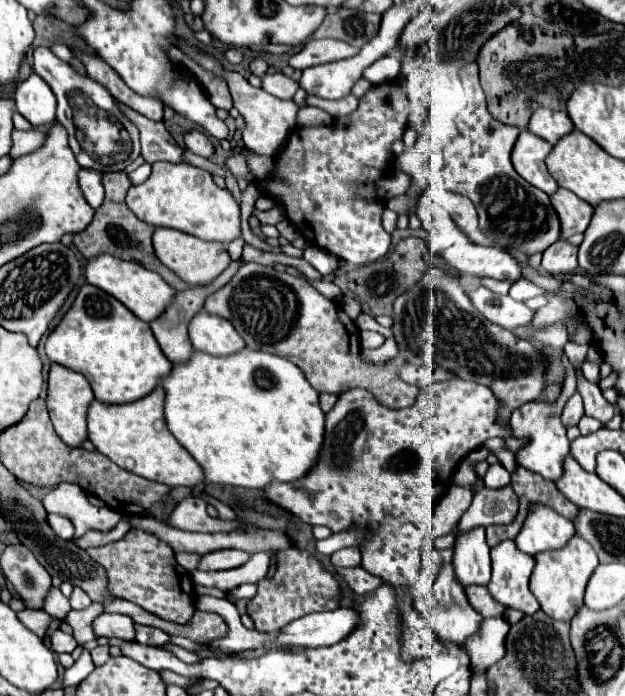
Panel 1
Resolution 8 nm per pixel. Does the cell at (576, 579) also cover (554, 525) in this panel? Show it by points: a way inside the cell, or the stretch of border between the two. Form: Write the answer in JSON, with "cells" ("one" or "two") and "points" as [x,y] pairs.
{"cells":"two","points":[[535,557],[537,554],[546,551],[562,550],[577,535]]}

